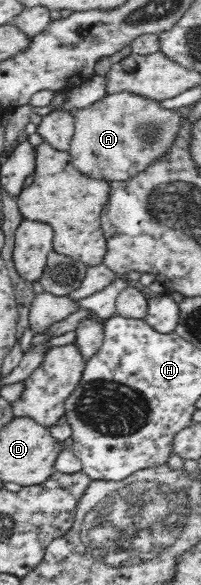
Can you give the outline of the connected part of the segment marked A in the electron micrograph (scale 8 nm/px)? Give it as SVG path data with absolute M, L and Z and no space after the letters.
M128 92L106 95L104 99L78 110L73 118L75 131L67 151L72 165L86 175L94 175L94 179L112 182L132 179L138 173L142 173L150 163L160 159L170 149L180 129L180 123L184 122L178 110L164 109L159 101Z

